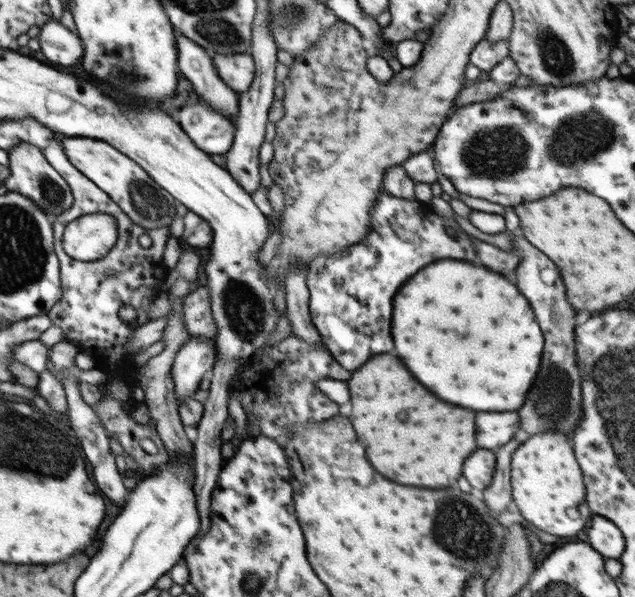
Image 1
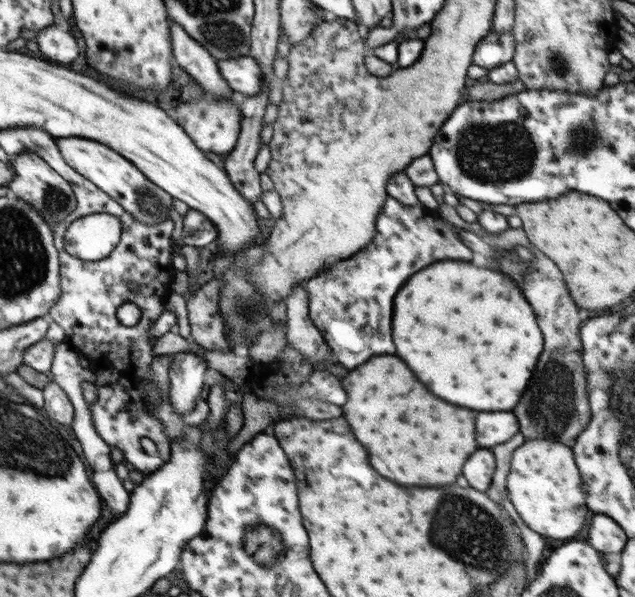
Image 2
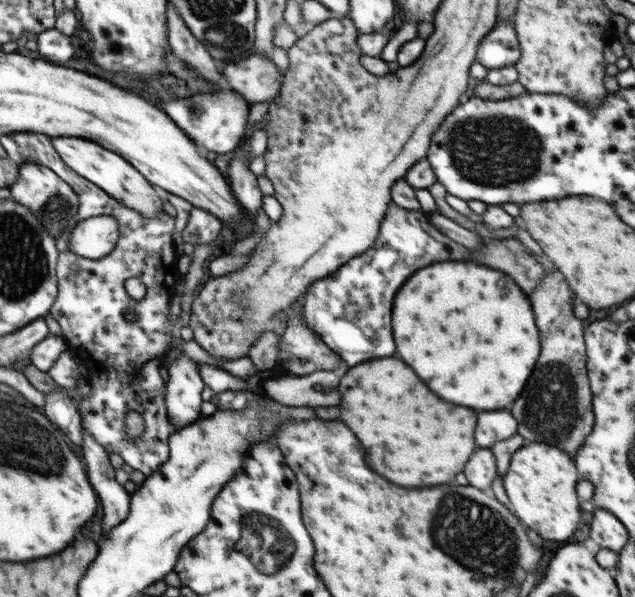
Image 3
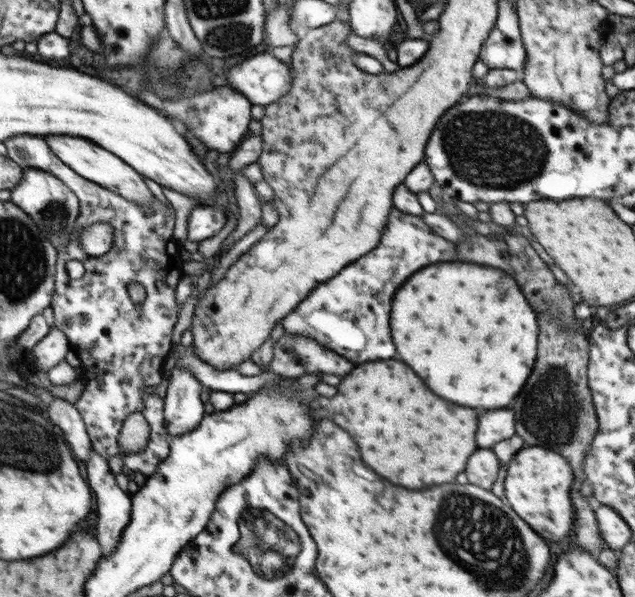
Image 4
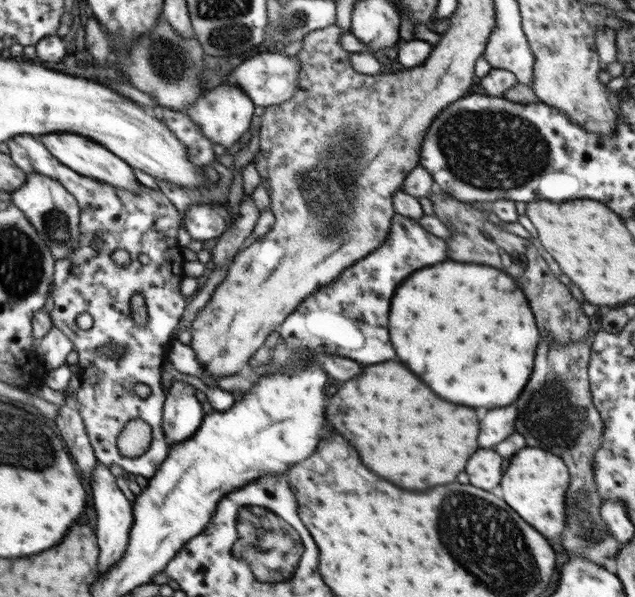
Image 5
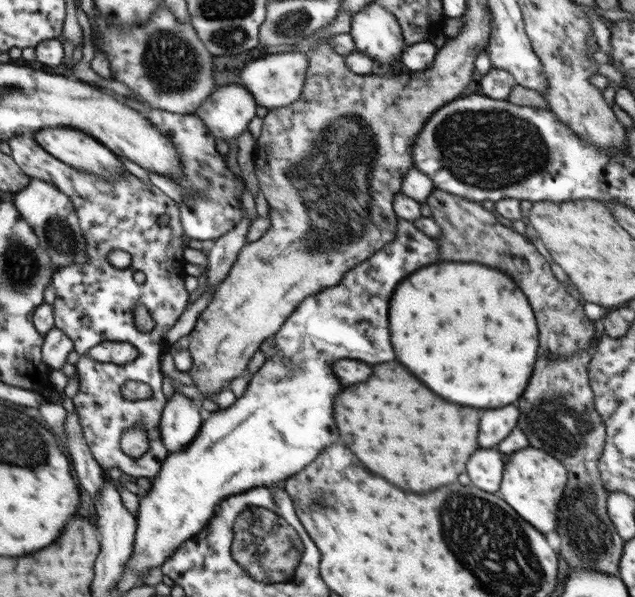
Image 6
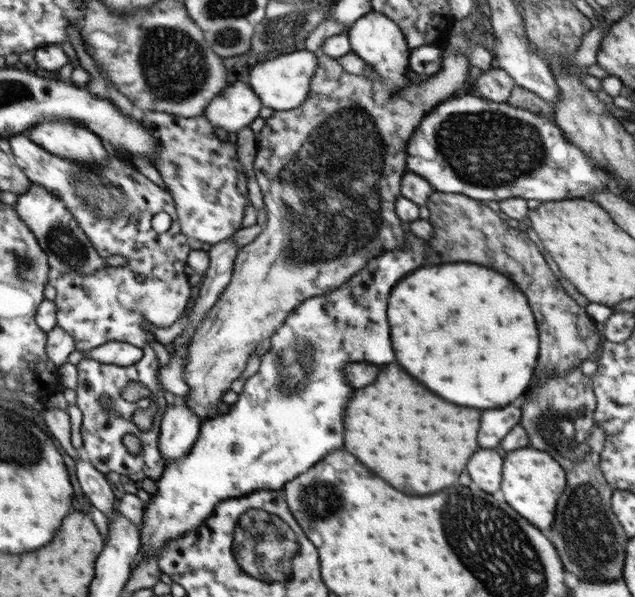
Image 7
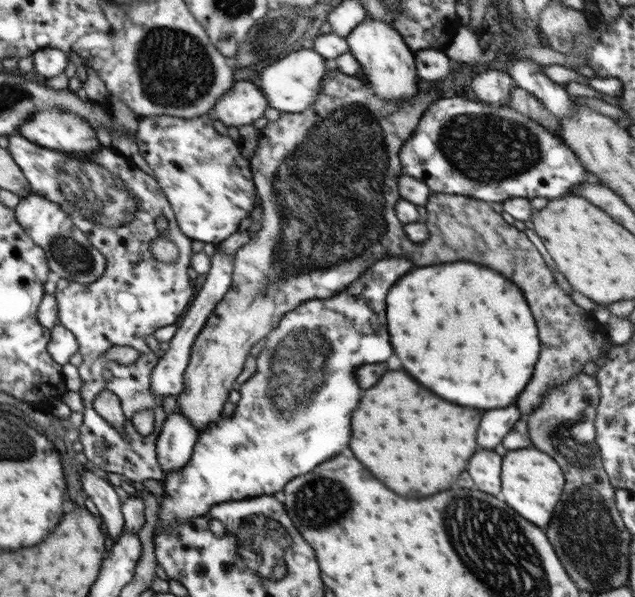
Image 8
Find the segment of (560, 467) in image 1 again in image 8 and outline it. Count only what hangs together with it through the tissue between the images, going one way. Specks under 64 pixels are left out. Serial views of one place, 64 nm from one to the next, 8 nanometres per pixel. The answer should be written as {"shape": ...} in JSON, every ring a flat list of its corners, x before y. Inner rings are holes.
{"shape":[[534,446,508,451,502,462,502,486,500,496,508,502,522,518,532,524,546,528,554,516,554,506,564,490,562,468,550,455]]}

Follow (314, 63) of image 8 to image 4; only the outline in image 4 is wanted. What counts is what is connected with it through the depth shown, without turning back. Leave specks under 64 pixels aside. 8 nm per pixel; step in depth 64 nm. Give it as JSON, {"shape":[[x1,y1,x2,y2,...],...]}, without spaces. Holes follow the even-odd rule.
{"shape":[[267,51,230,67,228,82,230,87,244,94,252,105,257,104,264,107,279,101,288,93,288,89,292,87,292,70,290,70,290,64,281,62,270,51]]}

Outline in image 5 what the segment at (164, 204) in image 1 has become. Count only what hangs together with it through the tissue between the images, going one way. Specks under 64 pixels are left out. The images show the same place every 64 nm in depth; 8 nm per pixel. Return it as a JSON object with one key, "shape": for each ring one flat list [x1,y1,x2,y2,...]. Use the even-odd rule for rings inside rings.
{"shape":[[51,133,46,135,35,135,35,139,41,139,46,144,48,151,52,155,56,154,55,158,68,166,71,170,78,172,80,175,88,178,94,178,98,182,106,182,120,188,120,190,128,190,128,193,140,195,140,182,136,179,133,169,130,164,123,162,118,155,107,150,100,143,96,143,86,136,77,136,71,133]]}

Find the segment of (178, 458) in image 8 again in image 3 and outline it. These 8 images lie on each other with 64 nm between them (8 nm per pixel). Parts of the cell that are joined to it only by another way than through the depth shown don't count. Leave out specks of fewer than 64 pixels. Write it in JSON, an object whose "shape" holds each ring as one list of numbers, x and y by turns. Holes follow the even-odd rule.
{"shape":[[186,355,174,359,168,366,169,378,165,385,165,405,171,432,177,432,200,417,201,392,205,384,198,363]]}

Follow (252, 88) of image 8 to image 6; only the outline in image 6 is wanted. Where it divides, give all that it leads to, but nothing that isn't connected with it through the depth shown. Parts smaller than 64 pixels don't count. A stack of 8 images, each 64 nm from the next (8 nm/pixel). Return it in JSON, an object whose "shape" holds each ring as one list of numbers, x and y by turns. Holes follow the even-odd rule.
{"shape":[[239,84,219,86,212,91,196,116,200,118,214,139,222,138,227,143,248,131,250,120,256,116,258,104,246,87]]}

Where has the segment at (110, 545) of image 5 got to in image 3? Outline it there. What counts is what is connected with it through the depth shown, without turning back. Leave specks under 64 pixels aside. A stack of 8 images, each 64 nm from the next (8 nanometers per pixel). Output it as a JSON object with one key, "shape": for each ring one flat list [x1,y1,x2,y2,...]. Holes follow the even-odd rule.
{"shape":[[80,425,84,446,82,456,87,462,88,478,91,478,92,486,98,491,100,504,102,504,102,539,108,537,110,529,116,525,123,524,127,520,128,508,130,506,130,493,124,490,114,478,114,468,110,466,108,451,98,439,84,427]]}

